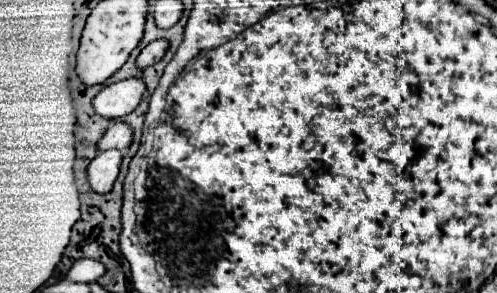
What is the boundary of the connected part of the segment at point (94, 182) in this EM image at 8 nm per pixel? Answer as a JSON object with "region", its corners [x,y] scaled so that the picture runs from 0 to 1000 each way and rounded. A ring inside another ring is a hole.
{"region":[[[211,512],[191,532],[191,546],[175,573],[179,628],[187,635],[191,655],[215,662],[227,642],[227,621],[235,614],[247,539],[252,526],[243,512]]]}

